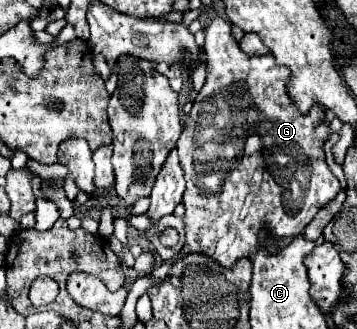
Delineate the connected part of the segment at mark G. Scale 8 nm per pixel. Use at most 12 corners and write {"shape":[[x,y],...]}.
{"shape":[[215,18],[177,142],[187,252],[251,258],[341,188],[325,108]]}

